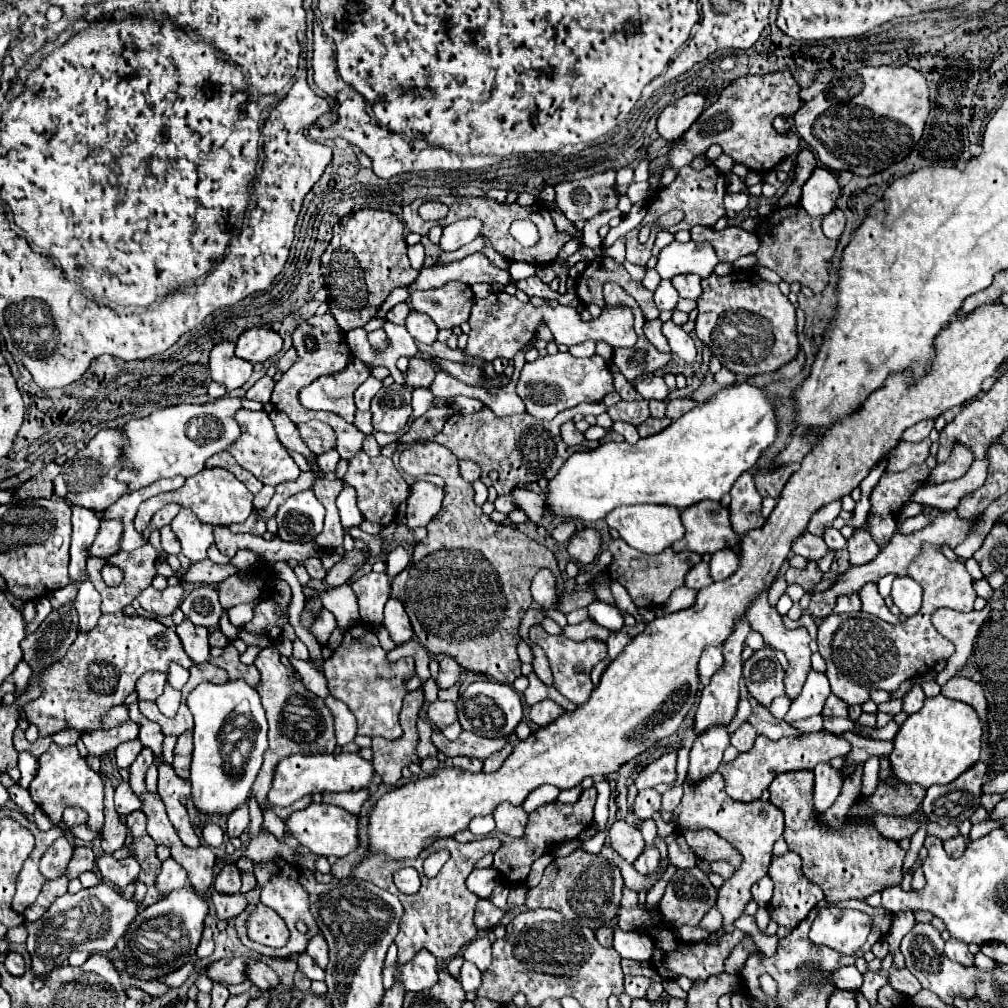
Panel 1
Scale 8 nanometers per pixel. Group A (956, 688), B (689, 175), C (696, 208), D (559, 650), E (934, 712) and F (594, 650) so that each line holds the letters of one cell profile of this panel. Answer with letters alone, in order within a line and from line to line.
A
B C
D F
E

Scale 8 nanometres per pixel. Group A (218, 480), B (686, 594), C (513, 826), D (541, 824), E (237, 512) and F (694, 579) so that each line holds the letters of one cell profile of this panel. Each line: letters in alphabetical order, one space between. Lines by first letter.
A E
B
C
D
F

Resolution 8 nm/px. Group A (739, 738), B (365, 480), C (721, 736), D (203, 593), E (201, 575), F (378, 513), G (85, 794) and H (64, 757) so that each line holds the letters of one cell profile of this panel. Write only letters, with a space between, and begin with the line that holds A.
A
B F
C
D
E
G H

